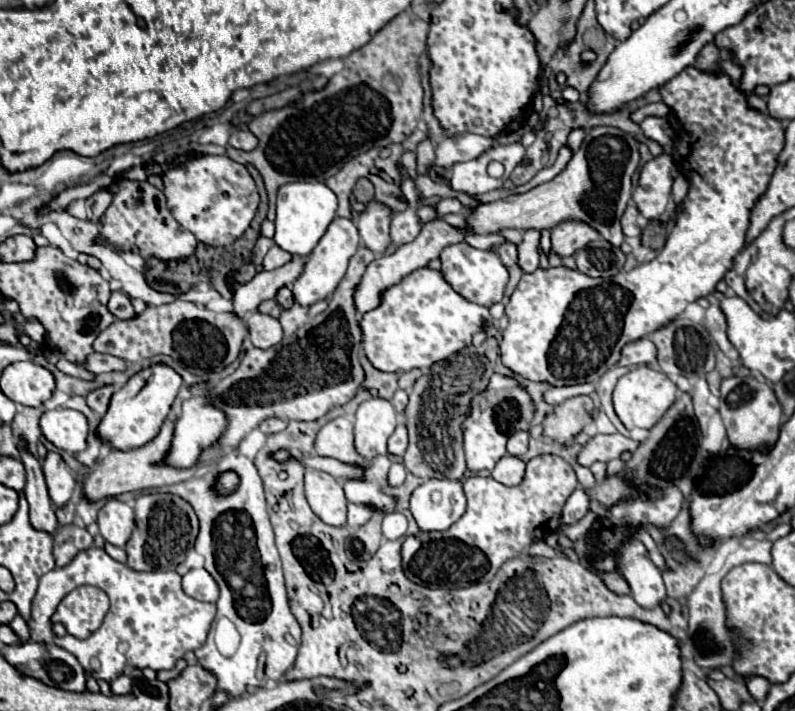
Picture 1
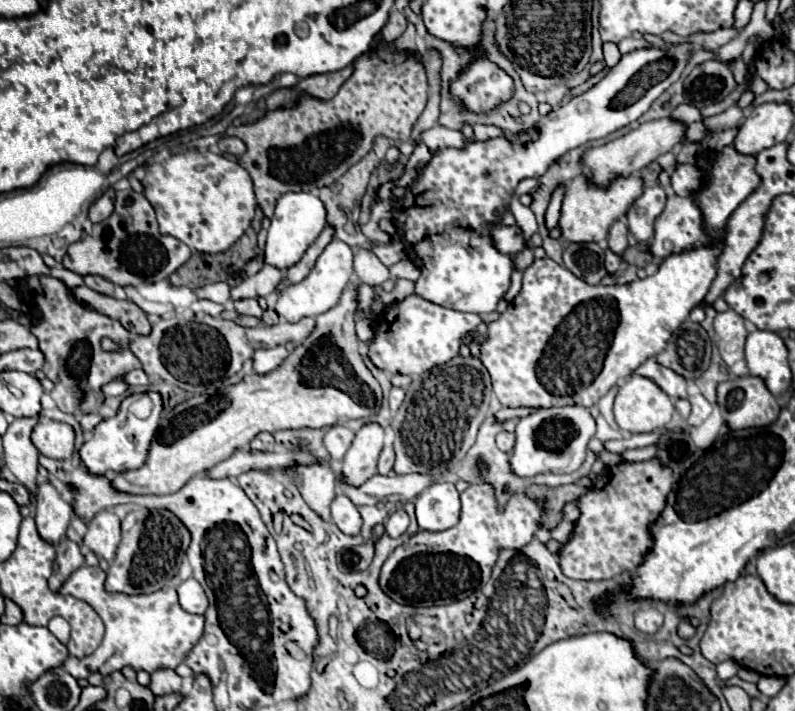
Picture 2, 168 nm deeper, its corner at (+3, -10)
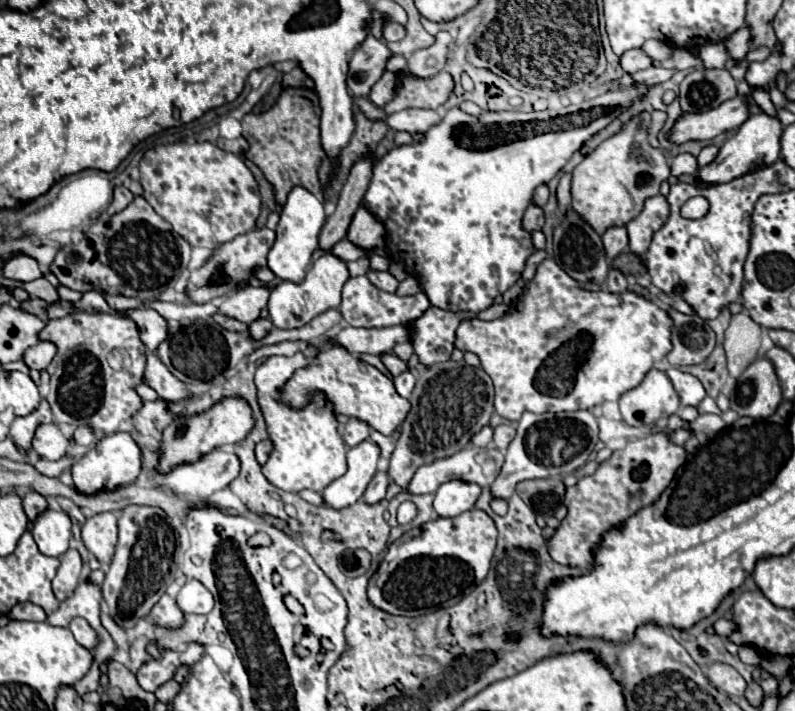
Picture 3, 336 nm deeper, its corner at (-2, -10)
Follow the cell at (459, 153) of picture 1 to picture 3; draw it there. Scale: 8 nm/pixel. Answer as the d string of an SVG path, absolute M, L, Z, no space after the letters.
M413 108L413 110L401 110L395 114L389 114L387 126L393 130L405 130L409 134L423 134L433 124L437 124L437 120L439 120L439 114L435 110Z

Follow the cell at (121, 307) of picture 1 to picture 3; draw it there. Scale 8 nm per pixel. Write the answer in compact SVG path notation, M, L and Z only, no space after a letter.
M135 308L135 310L129 310L125 312L131 320L135 320L135 324L139 326L139 332L141 332L141 340L143 344L155 352L157 346L167 338L167 322L163 316L159 316L155 310L151 308Z

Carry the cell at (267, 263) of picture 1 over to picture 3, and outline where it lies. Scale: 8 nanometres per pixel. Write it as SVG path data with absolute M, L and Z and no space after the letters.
M245 286L219 304L219 314L235 318L245 324L251 324L253 320L259 318L261 310L267 306L269 294L271 294L269 288Z

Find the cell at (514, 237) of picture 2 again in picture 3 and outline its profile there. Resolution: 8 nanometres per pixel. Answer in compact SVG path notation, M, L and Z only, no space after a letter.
M531 204L527 210L525 210L525 218L523 218L523 228L533 232L533 230L541 230L545 224L545 216L543 216L543 210L537 206L537 204Z

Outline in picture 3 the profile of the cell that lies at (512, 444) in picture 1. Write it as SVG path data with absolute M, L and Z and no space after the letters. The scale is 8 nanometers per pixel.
M501 424L501 426L497 426L497 428L493 430L493 444L495 444L501 452L505 452L507 446L511 444L513 436L515 436L515 424Z

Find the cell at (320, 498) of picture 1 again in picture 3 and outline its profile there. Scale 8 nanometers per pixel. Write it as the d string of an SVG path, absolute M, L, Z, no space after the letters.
M297 352L291 358L269 356L255 372L257 402L261 406L269 440L273 442L273 450L269 460L261 466L261 472L273 486L287 492L299 492L305 488L321 492L321 488L347 472L347 444L339 436L339 422L335 418L333 404L321 392L315 392L309 404L299 410L281 400L281 388L287 384L295 370L305 366L309 366L309 360L303 352Z

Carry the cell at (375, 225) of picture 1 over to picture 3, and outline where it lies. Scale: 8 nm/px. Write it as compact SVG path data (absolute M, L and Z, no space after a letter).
M369 272L367 274L369 280L373 280L373 284L385 292L395 292L399 282L389 274L389 272Z

